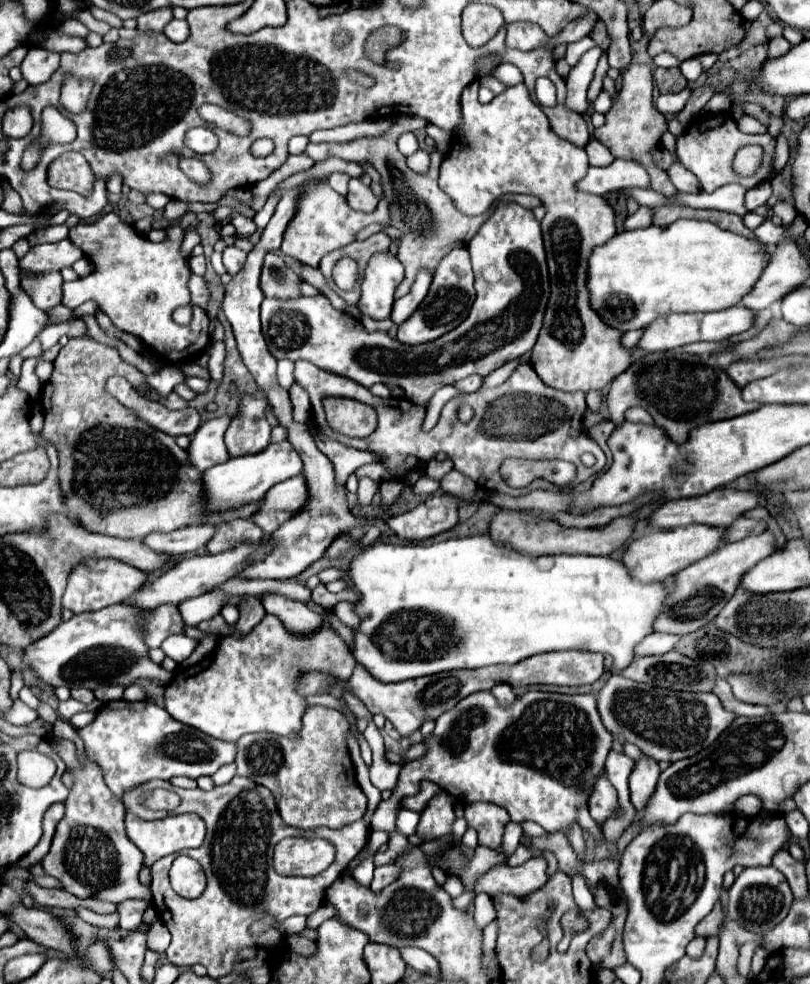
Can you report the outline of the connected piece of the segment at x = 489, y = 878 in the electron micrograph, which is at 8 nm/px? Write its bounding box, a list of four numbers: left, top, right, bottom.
[475,857,547,897]

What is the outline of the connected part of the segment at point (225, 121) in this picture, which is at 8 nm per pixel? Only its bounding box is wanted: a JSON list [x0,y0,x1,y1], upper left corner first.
[199,105,249,135]

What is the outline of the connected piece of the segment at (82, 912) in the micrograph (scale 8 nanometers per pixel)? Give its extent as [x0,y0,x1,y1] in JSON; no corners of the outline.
[77,907,119,929]

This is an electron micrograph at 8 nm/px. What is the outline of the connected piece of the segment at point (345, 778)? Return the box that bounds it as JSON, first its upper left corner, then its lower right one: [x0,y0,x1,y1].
[235,705,367,829]

